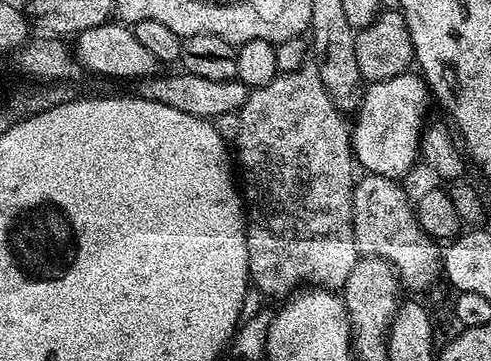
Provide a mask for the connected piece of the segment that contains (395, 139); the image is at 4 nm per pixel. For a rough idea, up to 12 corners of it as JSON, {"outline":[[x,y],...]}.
{"outline":[[413,71],[370,84],[350,128],[363,173],[420,160],[432,93]]}

